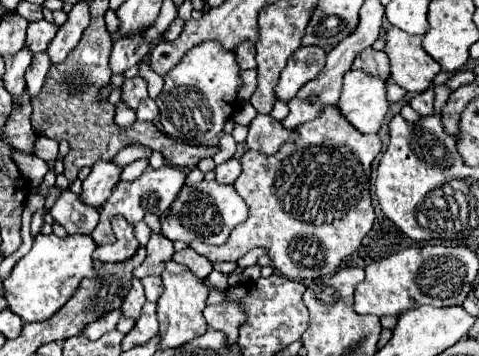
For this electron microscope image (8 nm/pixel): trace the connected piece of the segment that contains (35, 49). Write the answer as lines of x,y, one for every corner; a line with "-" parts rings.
38,20
38,22
30,22
28,24
28,34
26,34
26,48
32,54
44,52
48,48
48,44
52,42
54,34
58,32
56,24
50,24
46,20

